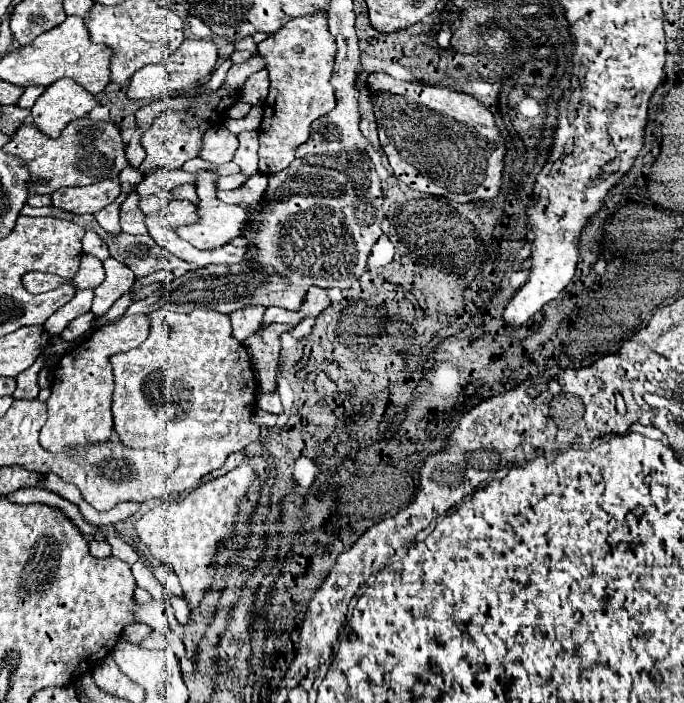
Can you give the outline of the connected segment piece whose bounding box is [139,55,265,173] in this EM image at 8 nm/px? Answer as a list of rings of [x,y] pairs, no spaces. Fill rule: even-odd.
[[[259,55],[251,57],[247,63],[241,63],[241,65],[233,65],[227,73],[227,79],[223,83],[221,89],[217,89],[209,101],[199,101],[197,105],[193,105],[191,109],[187,109],[185,113],[175,113],[175,111],[163,111],[157,121],[143,133],[141,137],[141,145],[145,149],[145,159],[139,167],[141,173],[149,173],[153,169],[161,169],[161,167],[167,167],[167,169],[179,169],[185,161],[197,157],[199,153],[199,145],[201,145],[201,137],[207,129],[223,123],[225,115],[227,115],[227,109],[235,103],[235,97],[239,95],[239,89],[243,87],[243,83],[247,81],[249,75],[253,75],[255,71],[261,71],[265,67],[263,59]]]

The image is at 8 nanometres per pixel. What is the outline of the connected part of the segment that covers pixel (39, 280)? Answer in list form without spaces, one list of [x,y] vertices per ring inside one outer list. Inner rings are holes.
[[[27,273],[23,276],[23,285],[30,293],[37,295],[59,287],[61,279],[49,273]]]

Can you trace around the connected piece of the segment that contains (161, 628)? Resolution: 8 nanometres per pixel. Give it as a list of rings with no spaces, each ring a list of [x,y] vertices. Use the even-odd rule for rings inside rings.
[[[152,600],[148,605],[136,605],[135,614],[139,621],[149,625],[153,631],[166,632],[169,628],[172,628],[183,641],[183,631],[169,602]]]

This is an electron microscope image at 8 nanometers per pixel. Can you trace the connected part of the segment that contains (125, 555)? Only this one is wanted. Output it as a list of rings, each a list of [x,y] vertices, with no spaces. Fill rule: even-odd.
[[[107,537],[107,541],[109,541],[109,545],[111,545],[111,555],[113,555],[113,557],[121,559],[130,567],[138,561],[139,555],[137,555],[137,553],[133,551],[133,547],[127,545],[123,539],[119,539],[119,537]]]

